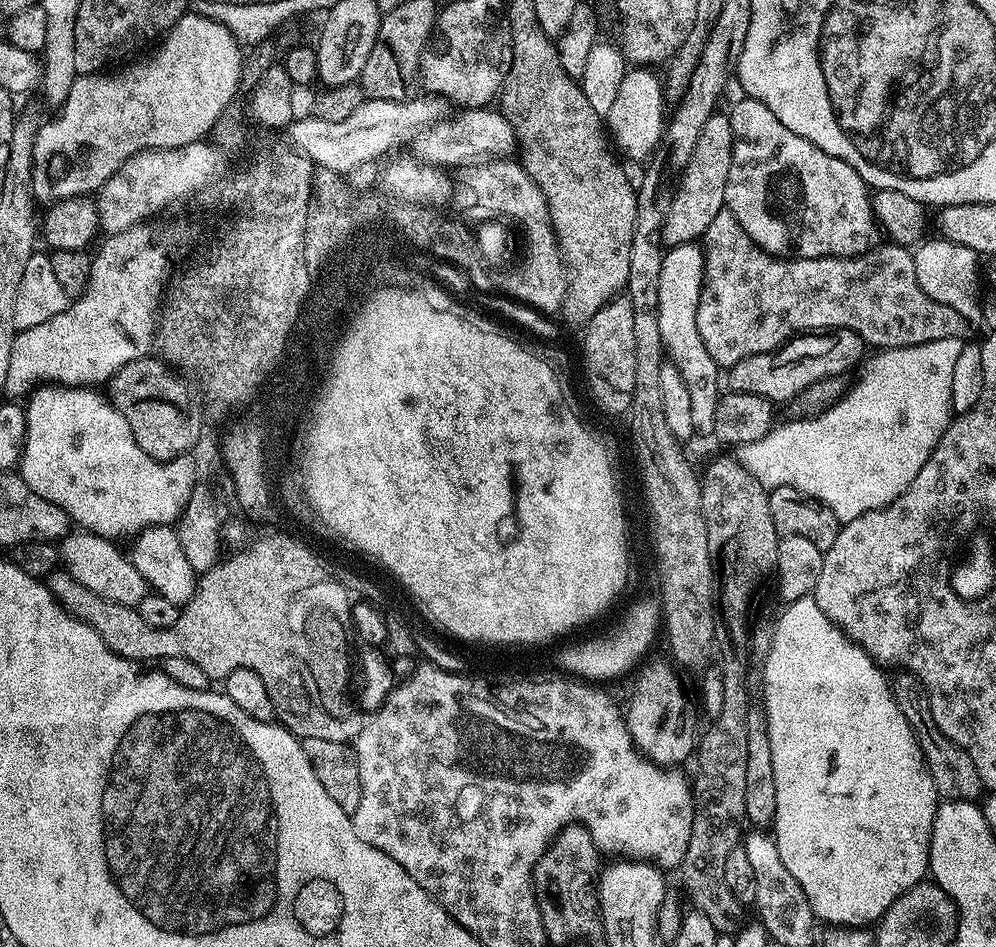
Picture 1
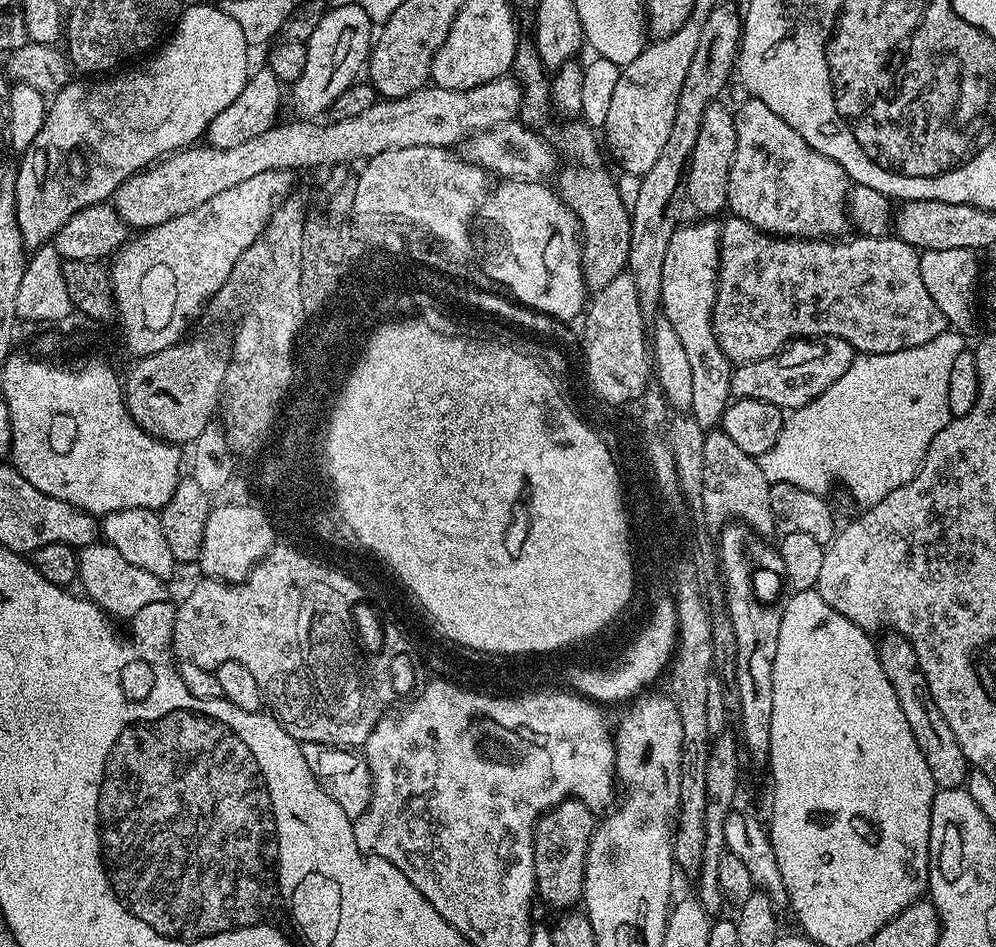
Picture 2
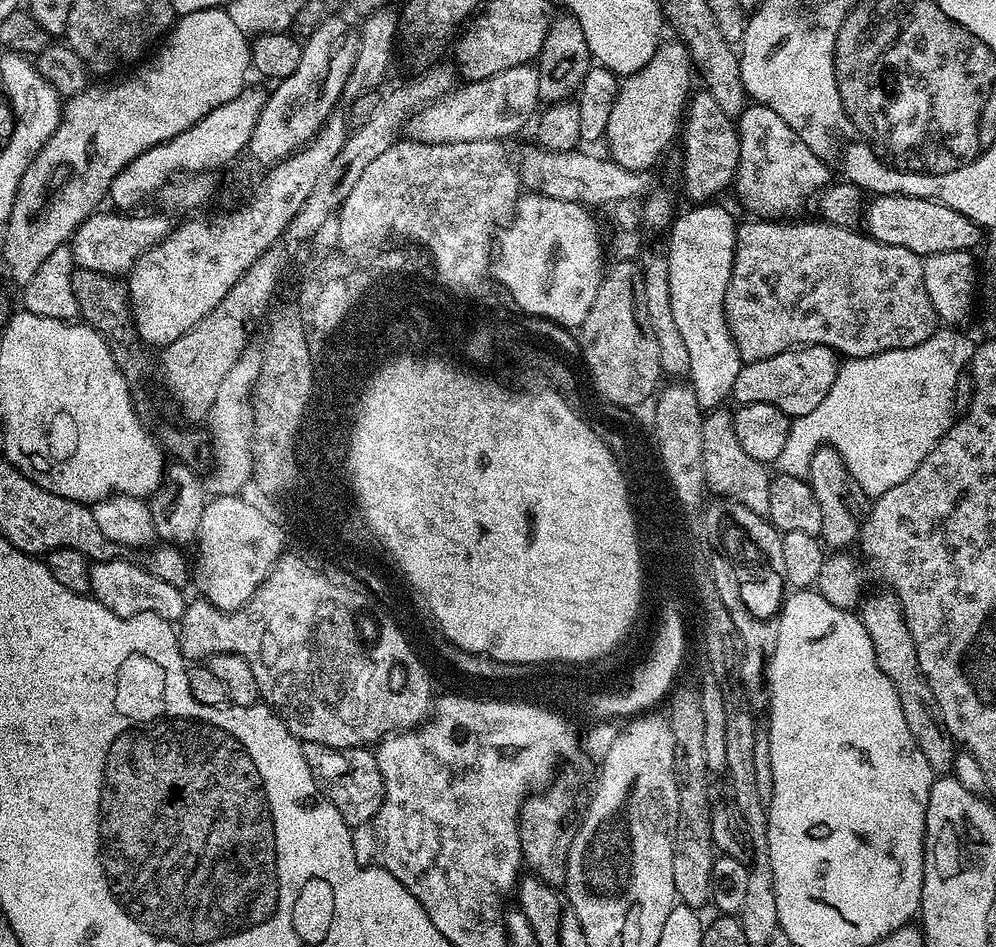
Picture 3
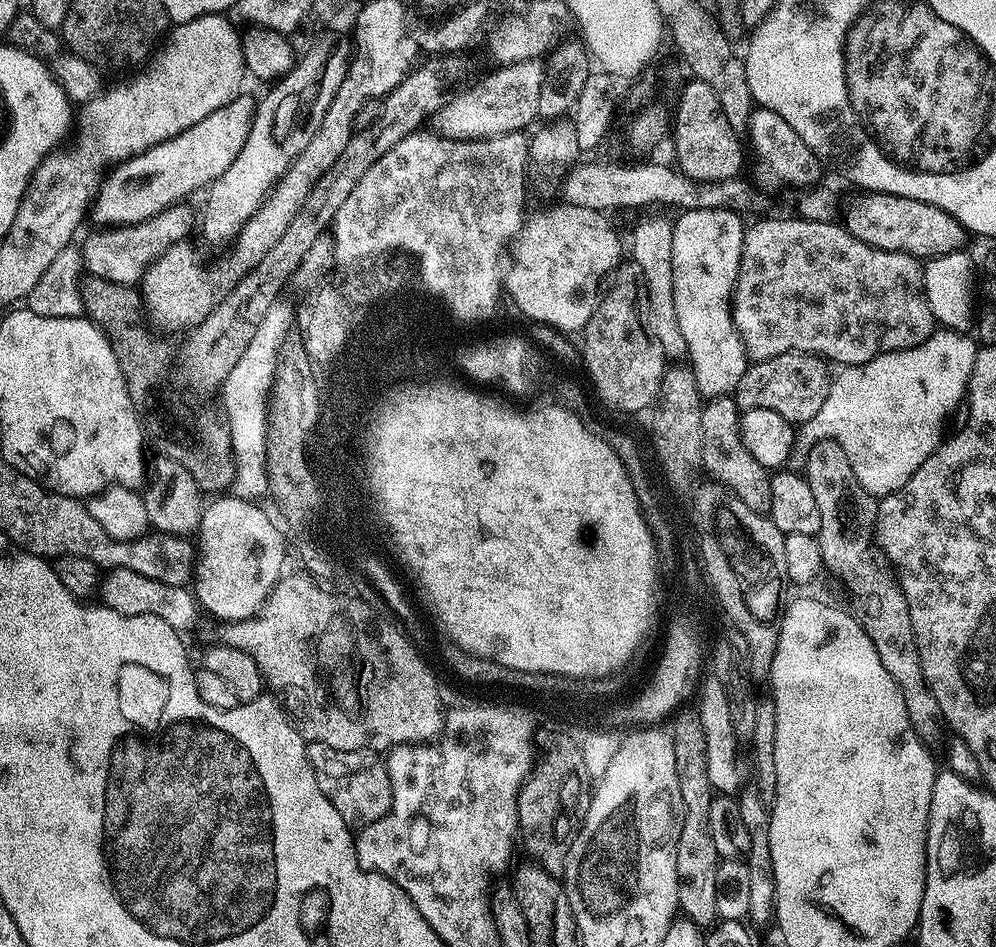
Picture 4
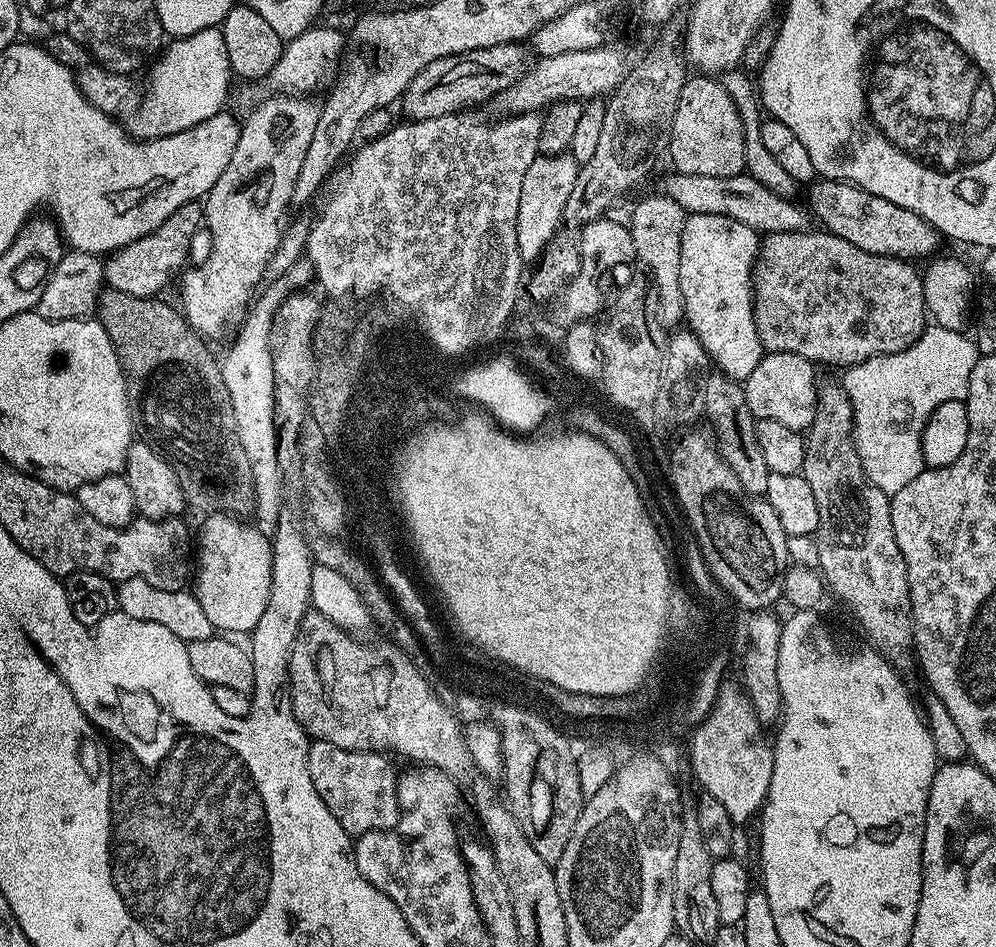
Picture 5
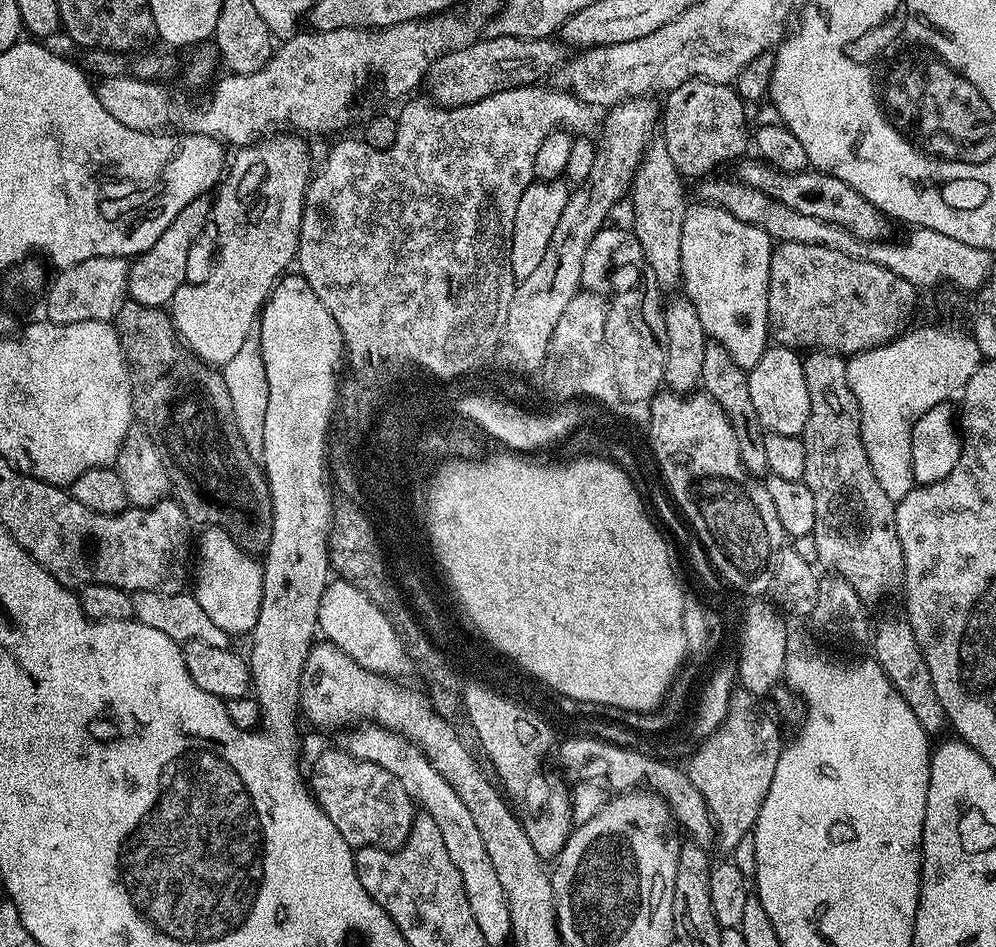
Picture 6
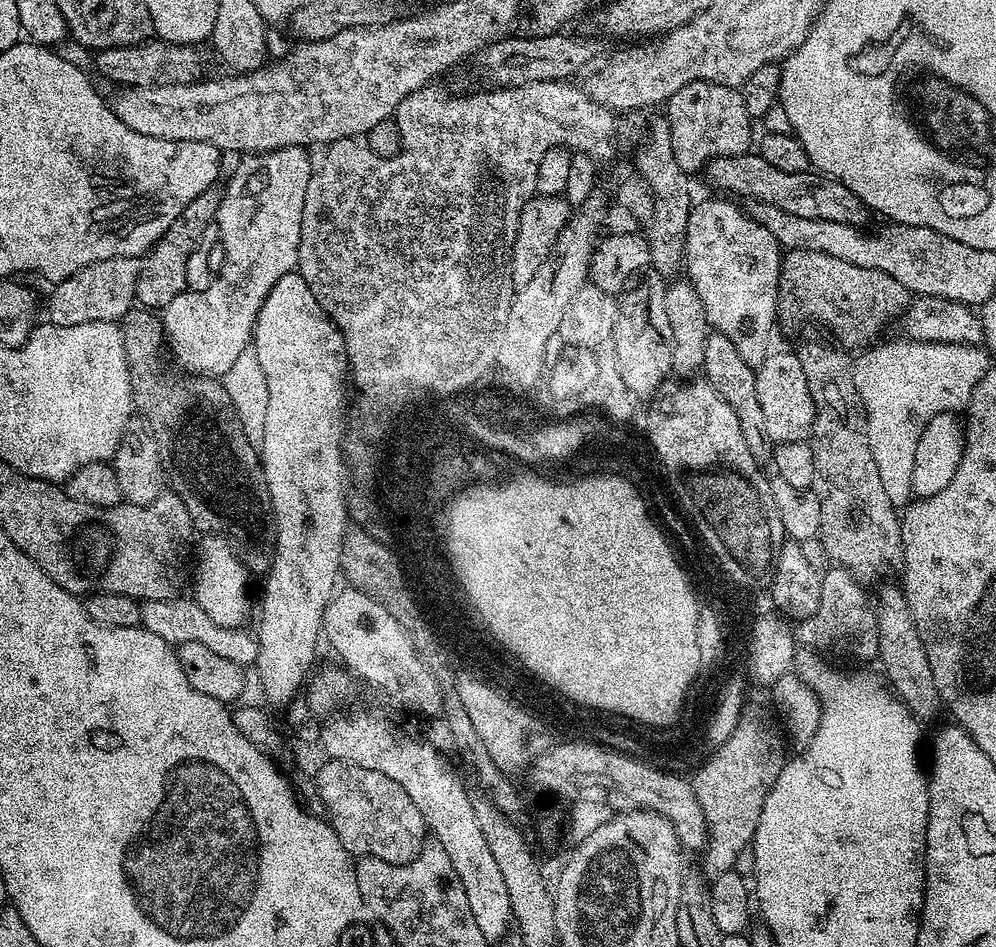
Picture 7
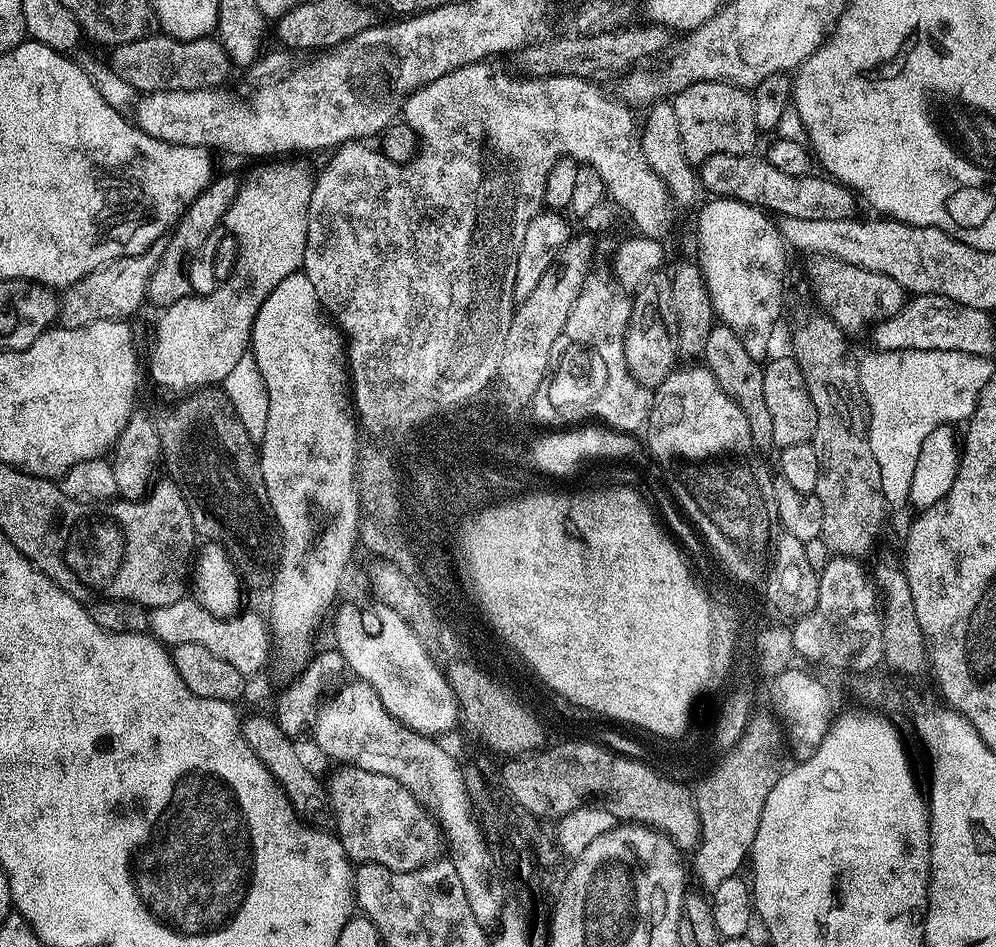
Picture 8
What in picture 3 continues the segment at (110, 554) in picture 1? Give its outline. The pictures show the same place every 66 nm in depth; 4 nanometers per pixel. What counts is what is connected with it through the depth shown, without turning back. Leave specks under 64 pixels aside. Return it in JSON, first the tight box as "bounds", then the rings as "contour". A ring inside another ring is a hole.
{"bounds":[90,558,186,622],"contour":[[[121,558],[98,560],[92,564],[90,570],[90,592],[99,604],[106,606],[114,614],[130,619],[134,614],[153,612],[162,618],[179,622],[184,616],[186,599],[184,592],[175,588],[170,582],[162,582],[154,574],[148,572],[147,567],[130,564]]]}

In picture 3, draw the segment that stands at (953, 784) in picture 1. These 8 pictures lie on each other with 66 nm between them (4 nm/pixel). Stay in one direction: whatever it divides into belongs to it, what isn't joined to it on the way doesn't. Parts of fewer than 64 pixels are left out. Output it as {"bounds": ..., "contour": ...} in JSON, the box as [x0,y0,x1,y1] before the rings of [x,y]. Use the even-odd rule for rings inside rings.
{"bounds":[858,591,958,773],"contour":[[[883,591],[876,592],[873,596],[865,595],[858,608],[862,626],[866,626],[866,634],[870,634],[870,642],[874,646],[878,670],[882,670],[882,674],[886,674],[890,682],[894,682],[894,690],[898,690],[898,702],[902,702],[906,726],[910,726],[910,734],[914,734],[914,742],[918,750],[922,750],[922,758],[926,758],[933,773],[951,773],[958,745],[946,730],[940,707],[934,698],[934,690],[930,690],[930,682],[926,682],[922,674],[918,650],[914,646],[914,638],[910,638],[900,603],[891,591]]]}

